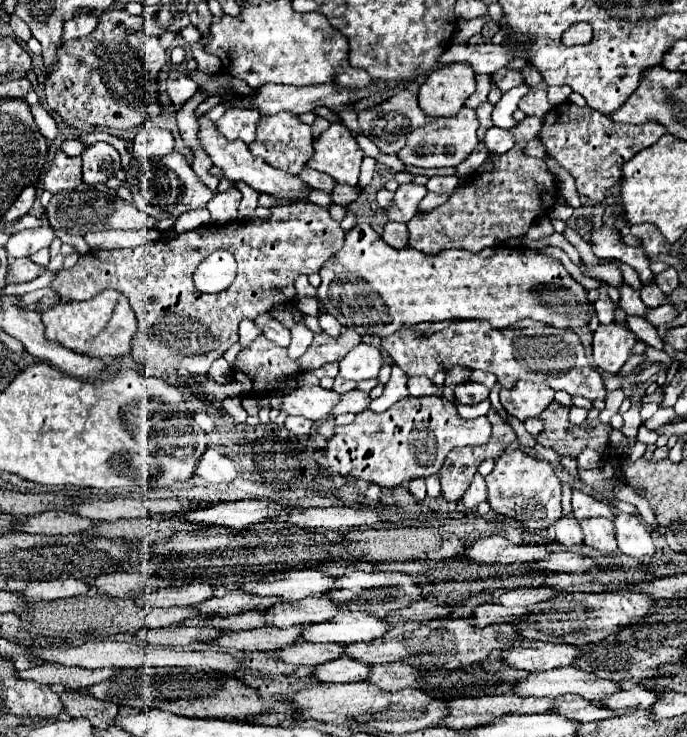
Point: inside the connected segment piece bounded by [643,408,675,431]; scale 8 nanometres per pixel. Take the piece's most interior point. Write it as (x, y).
(662, 415)

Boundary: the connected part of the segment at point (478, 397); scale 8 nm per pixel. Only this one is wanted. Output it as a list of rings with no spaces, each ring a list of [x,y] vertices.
[[[465,382],[455,386],[455,396],[462,405],[473,406],[489,398],[489,390],[477,382]]]

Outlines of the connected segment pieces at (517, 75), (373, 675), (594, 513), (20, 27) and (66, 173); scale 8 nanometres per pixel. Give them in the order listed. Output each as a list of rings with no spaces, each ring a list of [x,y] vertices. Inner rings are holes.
[[[501,68],[499,72],[495,72],[495,74],[491,76],[491,82],[493,82],[501,92],[507,92],[507,90],[519,86],[519,84],[523,82],[523,76],[521,76],[521,72],[517,72],[517,70],[503,70],[503,68]]]
[[[391,662],[391,664],[371,666],[367,682],[375,684],[383,692],[391,692],[391,690],[403,690],[407,686],[413,686],[415,680],[419,678],[421,678],[421,672],[417,668],[409,668],[409,664],[403,664],[403,662],[401,664]]]
[[[573,490],[573,512],[575,512],[577,520],[585,520],[585,518],[613,520],[615,518],[613,510],[605,502],[599,502],[597,498],[593,498],[581,490]]]
[[[13,16],[13,22],[11,22],[11,30],[23,40],[23,42],[27,42],[29,38],[31,38],[31,30],[29,30],[29,26],[21,20],[21,18],[17,18],[17,16]]]
[[[57,152],[49,170],[43,174],[43,186],[49,192],[72,191],[81,184],[81,158]]]

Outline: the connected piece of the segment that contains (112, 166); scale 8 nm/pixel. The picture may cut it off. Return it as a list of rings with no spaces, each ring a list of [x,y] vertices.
[[[97,142],[89,146],[81,154],[81,158],[83,158],[83,182],[87,184],[107,182],[121,170],[119,152],[107,142]]]

